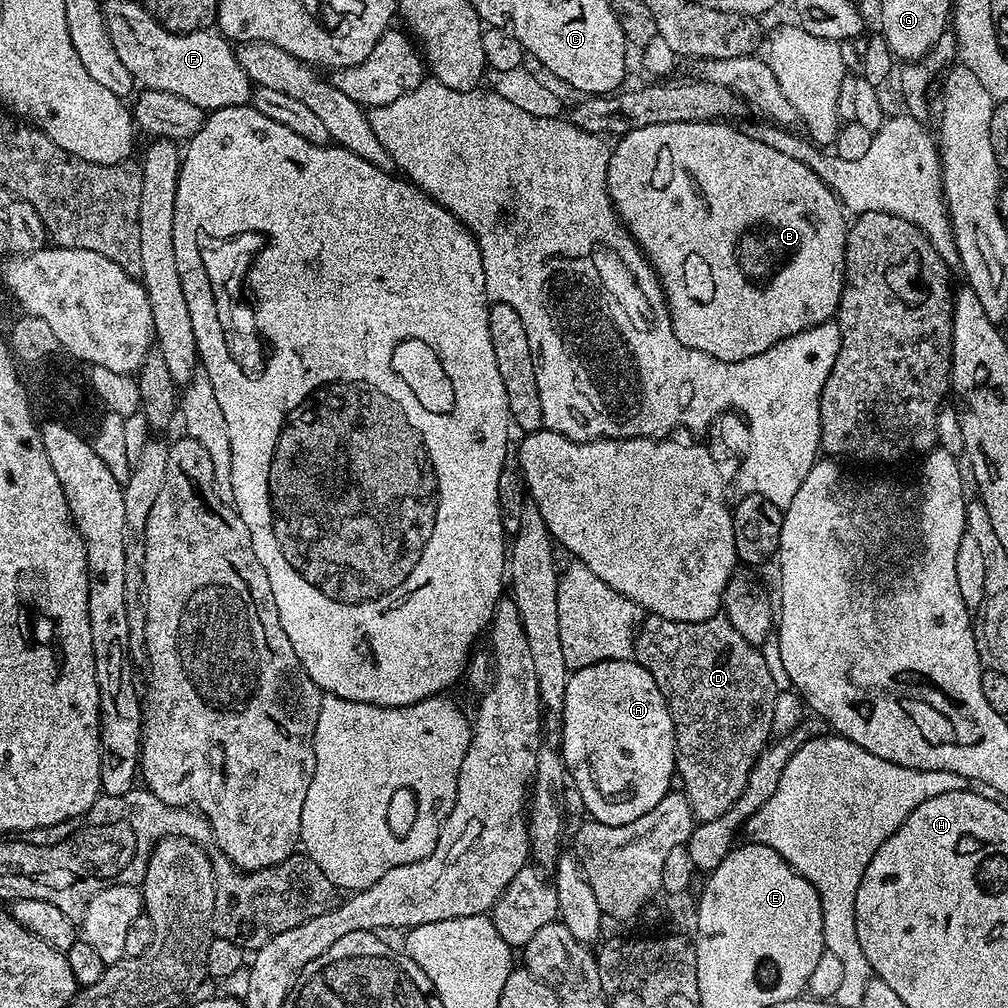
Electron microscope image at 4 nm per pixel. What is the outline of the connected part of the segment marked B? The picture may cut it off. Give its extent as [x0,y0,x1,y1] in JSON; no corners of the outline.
[608,122,849,362]

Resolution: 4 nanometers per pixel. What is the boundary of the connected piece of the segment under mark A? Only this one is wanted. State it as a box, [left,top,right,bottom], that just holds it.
[559,659,676,826]

